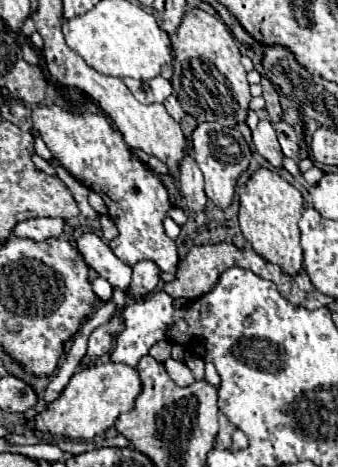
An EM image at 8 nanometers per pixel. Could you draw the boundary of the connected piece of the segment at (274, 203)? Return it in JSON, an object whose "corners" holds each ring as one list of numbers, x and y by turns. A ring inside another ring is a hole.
{"corners":[[259,168,245,186,239,188,239,226,253,250,267,262,277,264,283,272,295,276,303,272,303,250,299,244,299,218,303,212,303,196,273,168]]}

